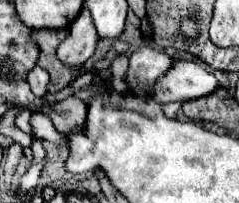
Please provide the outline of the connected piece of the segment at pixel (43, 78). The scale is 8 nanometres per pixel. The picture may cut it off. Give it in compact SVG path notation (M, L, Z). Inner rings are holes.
M35 65L35 69L29 73L29 85L31 85L31 91L41 97L47 93L47 85L49 85L49 75L45 69L41 69L39 65Z

